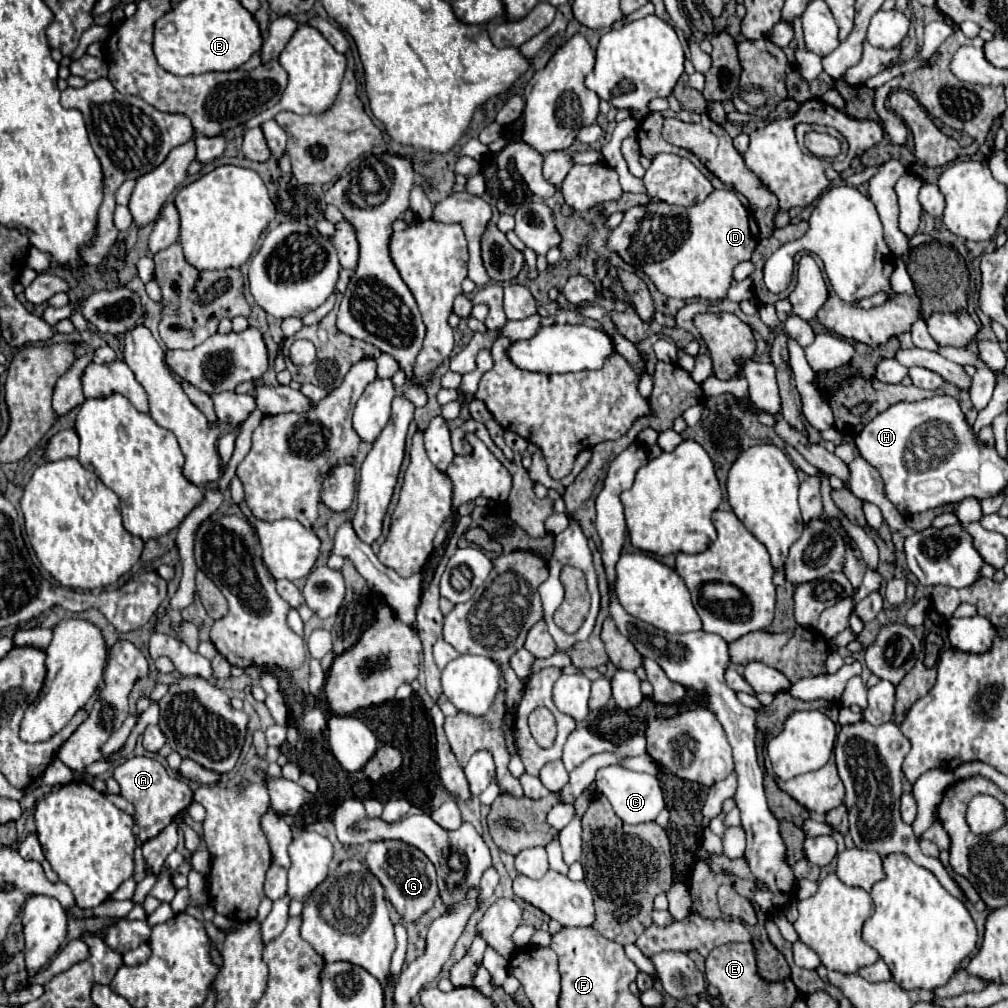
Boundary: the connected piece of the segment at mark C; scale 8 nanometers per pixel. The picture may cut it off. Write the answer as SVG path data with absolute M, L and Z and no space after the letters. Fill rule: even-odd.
M610 765L610 767L604 767L598 771L596 773L596 791L602 793L610 801L614 813L624 823L654 821L658 817L658 813L664 809L664 797L662 797L662 789L660 789L658 779L648 773L630 771L622 765Z

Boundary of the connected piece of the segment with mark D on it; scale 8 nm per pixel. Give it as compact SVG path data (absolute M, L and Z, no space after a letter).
M726 189L710 193L704 203L694 207L678 207L664 201L632 207L624 211L622 223L610 231L610 237L606 243L608 251L620 255L622 261L632 265L634 269L644 271L662 295L674 297L674 299L700 297L708 301L726 299L734 267L742 261L748 261L756 245L758 245L758 225L752 213L740 203L734 191L726 191Z

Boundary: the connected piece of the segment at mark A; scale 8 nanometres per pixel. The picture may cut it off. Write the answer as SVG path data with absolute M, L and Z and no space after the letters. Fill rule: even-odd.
M132 757L132 759L126 759L124 763L116 765L114 779L120 785L120 795L124 799L128 799L136 809L138 837L142 841L156 837L180 811L184 811L192 803L190 787L186 783L182 783L180 779L172 779L168 775L168 771L150 757Z

